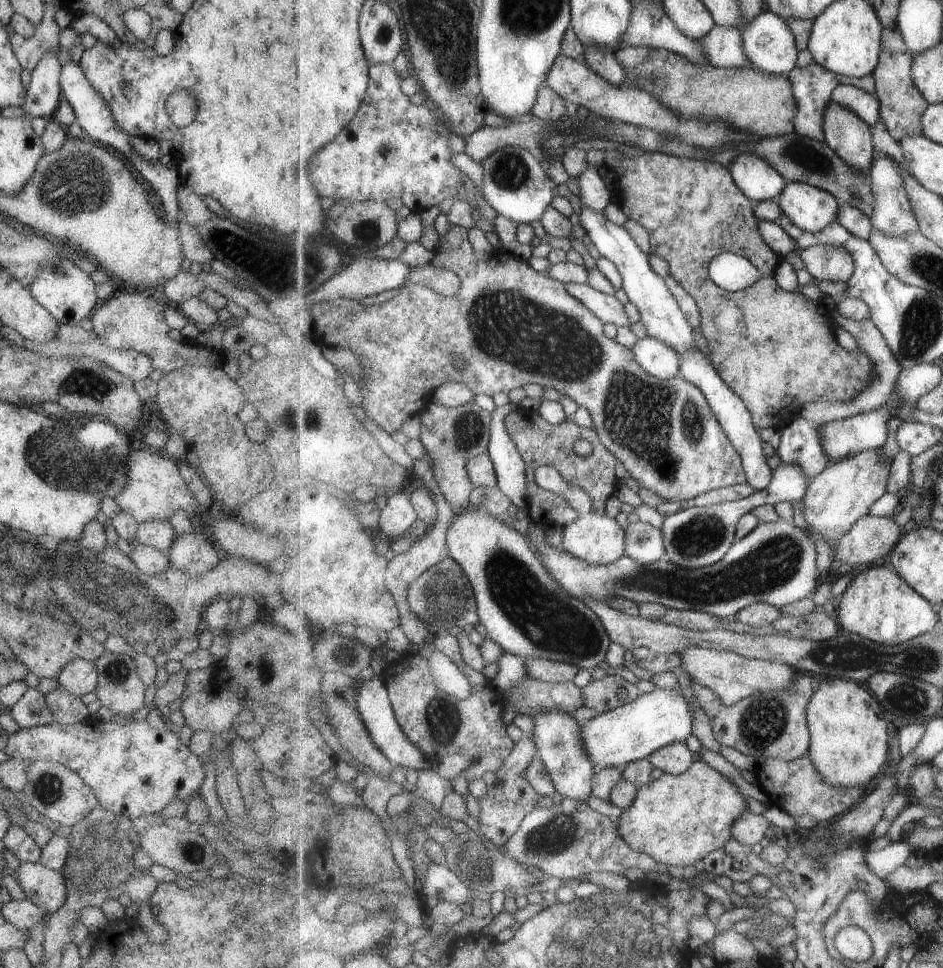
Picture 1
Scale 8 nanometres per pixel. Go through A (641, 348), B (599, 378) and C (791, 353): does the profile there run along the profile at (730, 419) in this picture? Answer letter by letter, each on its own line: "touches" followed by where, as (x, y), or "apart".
A: touches (680, 366)
B: touches (720, 423)
C: touches (735, 393)

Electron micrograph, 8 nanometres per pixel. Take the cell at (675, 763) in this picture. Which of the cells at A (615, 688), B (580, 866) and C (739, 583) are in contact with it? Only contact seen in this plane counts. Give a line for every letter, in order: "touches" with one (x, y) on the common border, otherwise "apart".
A: apart
B: apart
C: apart

